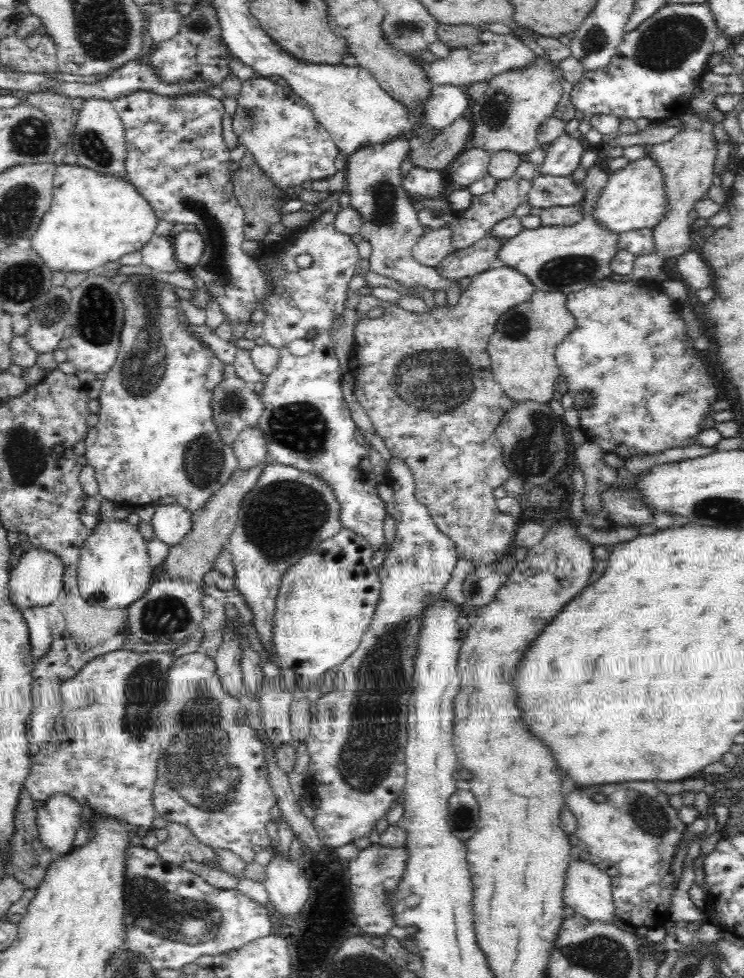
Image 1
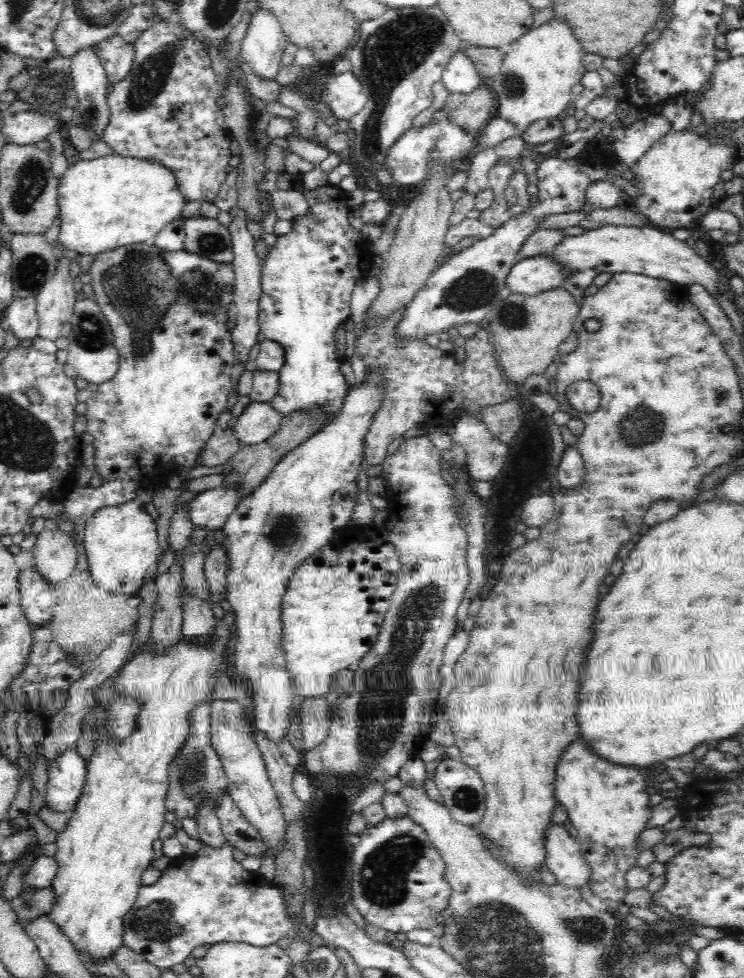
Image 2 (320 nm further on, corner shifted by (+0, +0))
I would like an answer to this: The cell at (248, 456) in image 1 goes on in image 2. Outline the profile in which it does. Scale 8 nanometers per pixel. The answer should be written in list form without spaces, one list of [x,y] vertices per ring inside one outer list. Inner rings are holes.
[[[250,402],[241,412],[233,428],[243,445],[254,445],[268,440],[280,430],[283,417],[269,403]]]

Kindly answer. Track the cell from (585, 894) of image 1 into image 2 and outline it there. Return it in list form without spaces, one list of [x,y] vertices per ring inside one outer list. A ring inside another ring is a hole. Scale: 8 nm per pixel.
[[[553,824],[553,828],[547,831],[547,858],[545,865],[548,865],[548,870],[556,877],[557,883],[566,888],[586,888],[592,883],[592,868],[586,860],[583,859],[580,853],[578,842],[568,834],[563,826]]]

